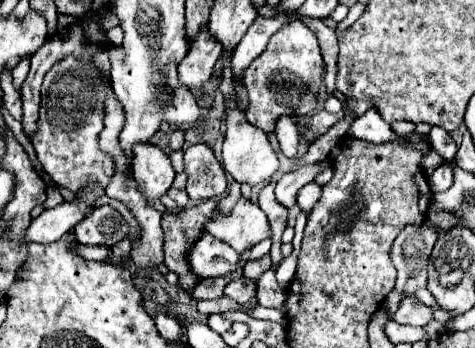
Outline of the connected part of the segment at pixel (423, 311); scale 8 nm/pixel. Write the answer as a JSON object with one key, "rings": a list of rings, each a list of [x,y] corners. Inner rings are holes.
{"rings":[[[406,298],[404,304],[400,304],[398,312],[394,314],[396,322],[410,326],[424,326],[430,318],[432,318],[432,310],[416,298]]]}

